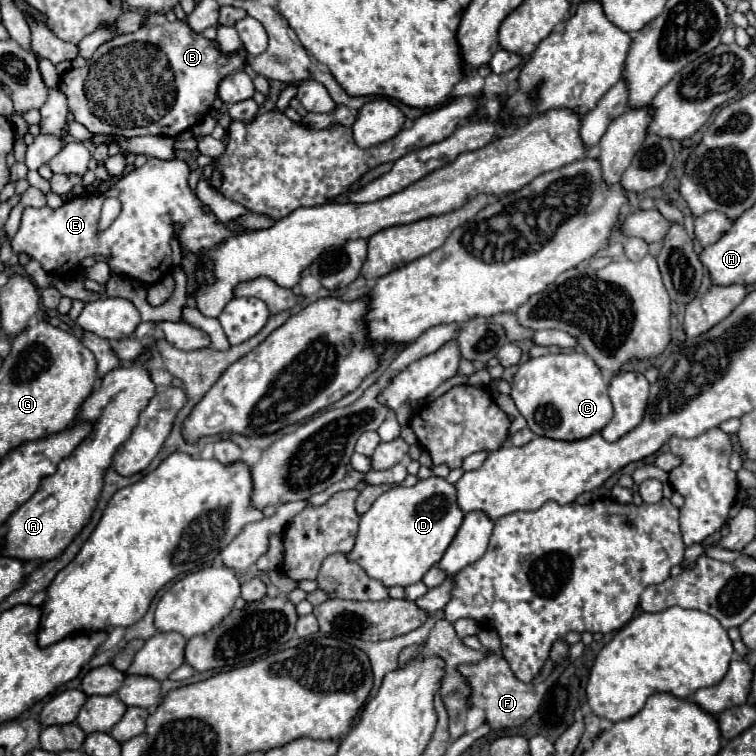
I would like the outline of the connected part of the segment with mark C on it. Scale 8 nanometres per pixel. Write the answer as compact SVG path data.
M555 353L529 359L519 365L513 377L511 397L519 413L527 419L527 427L541 437L575 441L601 431L613 415L607 395L605 373L585 353Z

